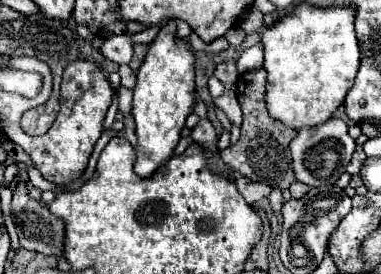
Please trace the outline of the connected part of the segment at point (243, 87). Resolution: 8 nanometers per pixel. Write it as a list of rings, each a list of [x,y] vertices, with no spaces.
[[[247,71],[239,75],[237,81],[237,99],[243,111],[243,125],[241,137],[235,145],[221,151],[221,159],[233,167],[237,173],[245,175],[255,183],[263,183],[277,189],[287,189],[295,181],[295,173],[291,167],[291,153],[289,143],[297,135],[297,131],[289,129],[281,121],[273,119],[265,107],[265,71]]]

